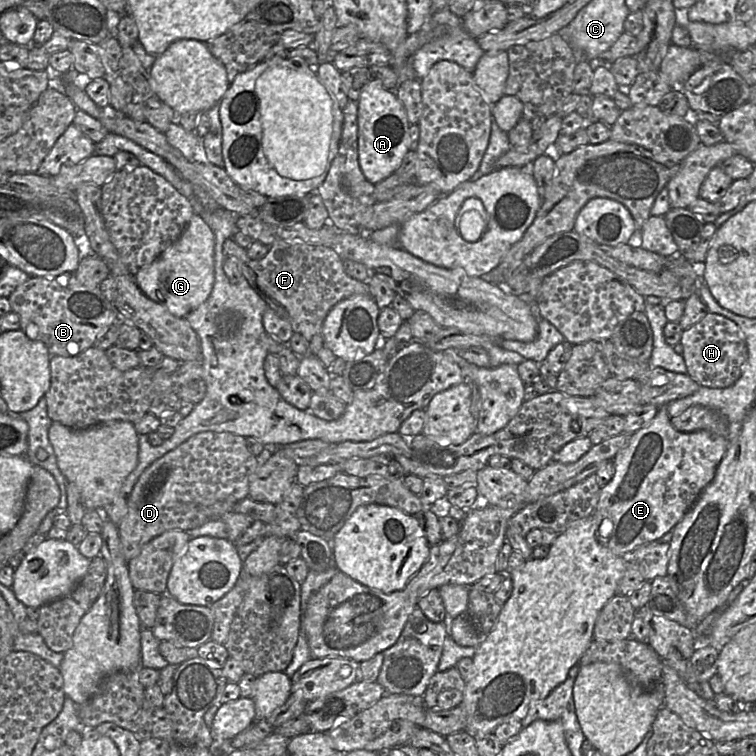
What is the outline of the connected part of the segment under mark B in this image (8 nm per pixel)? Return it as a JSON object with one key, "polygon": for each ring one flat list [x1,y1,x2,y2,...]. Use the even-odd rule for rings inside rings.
{"polygon":[[74,273,54,278,30,276,15,288,8,301,20,317,20,329,30,339,42,342,51,356,77,355,93,346,101,331,119,321,117,309,99,287,80,284]]}

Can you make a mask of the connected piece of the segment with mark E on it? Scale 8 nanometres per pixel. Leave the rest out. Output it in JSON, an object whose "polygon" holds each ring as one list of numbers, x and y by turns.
{"polygon":[[667,405,659,407,652,422,631,435,627,446,618,451,613,459,613,478,600,489,593,513,596,520,596,539,615,555,628,557,636,548,657,541,673,530,713,480,726,454,729,442,725,437,707,430,679,432,673,427,670,419]]}

